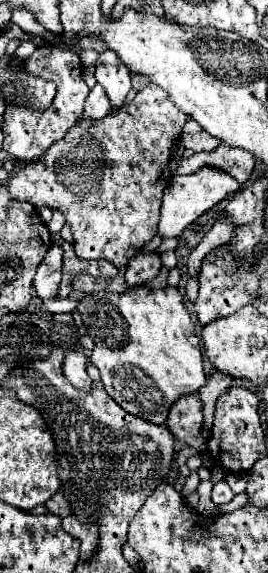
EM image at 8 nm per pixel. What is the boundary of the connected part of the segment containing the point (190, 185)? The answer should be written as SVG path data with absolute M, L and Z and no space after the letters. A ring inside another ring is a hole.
M201 167L199 171L191 173L191 175L175 175L171 179L171 187L165 189L163 193L163 205L161 205L161 219L159 219L159 235L161 237L179 237L183 233L183 229L193 223L201 213L205 213L207 209L211 209L213 205L217 205L221 199L233 195L239 189L239 183L225 173L223 169L215 169L215 167Z

